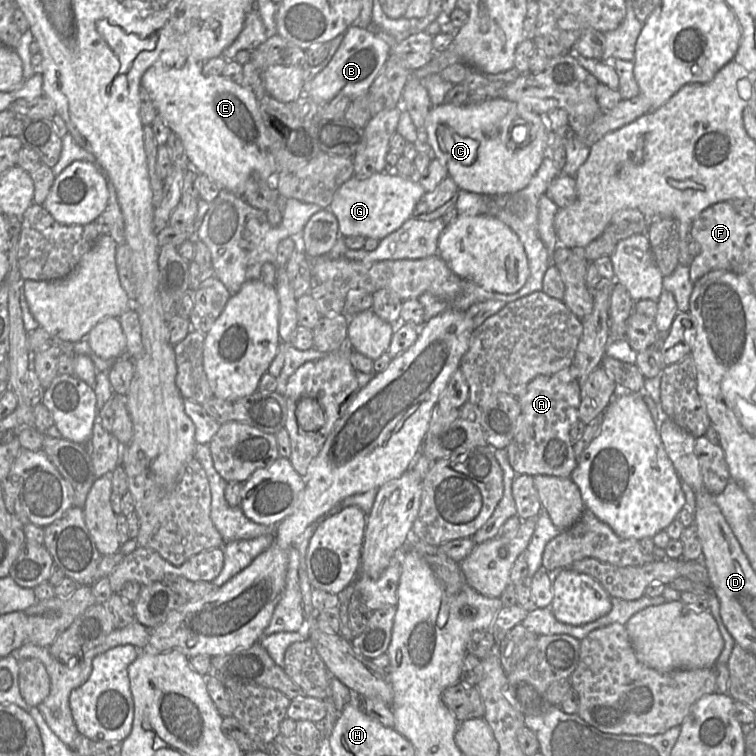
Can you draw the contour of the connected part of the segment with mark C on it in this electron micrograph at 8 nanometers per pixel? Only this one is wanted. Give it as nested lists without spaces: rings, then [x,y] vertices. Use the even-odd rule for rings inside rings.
[[[504,97],[487,99],[475,106],[449,103],[433,106],[425,129],[435,159],[447,168],[458,188],[486,196],[501,196],[524,189],[542,163],[549,139],[549,131],[539,114]],[[517,119],[527,126],[524,144],[523,130],[517,138],[517,128],[511,133],[511,126]]]

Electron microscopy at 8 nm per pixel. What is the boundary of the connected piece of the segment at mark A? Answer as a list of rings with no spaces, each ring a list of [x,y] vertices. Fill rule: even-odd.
[[[571,364],[554,374],[538,375],[517,399],[521,414],[515,435],[506,447],[511,467],[517,474],[570,477],[577,465],[570,430],[579,421],[578,369]]]

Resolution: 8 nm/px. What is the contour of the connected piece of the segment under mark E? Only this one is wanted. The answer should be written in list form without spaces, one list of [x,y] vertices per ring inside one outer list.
[[[188,57],[183,67],[175,68],[158,60],[141,79],[141,88],[152,99],[158,116],[181,138],[189,159],[187,170],[208,176],[240,197],[249,181],[272,184],[276,164],[269,151],[269,133],[258,99],[223,75],[205,75],[203,63]]]

